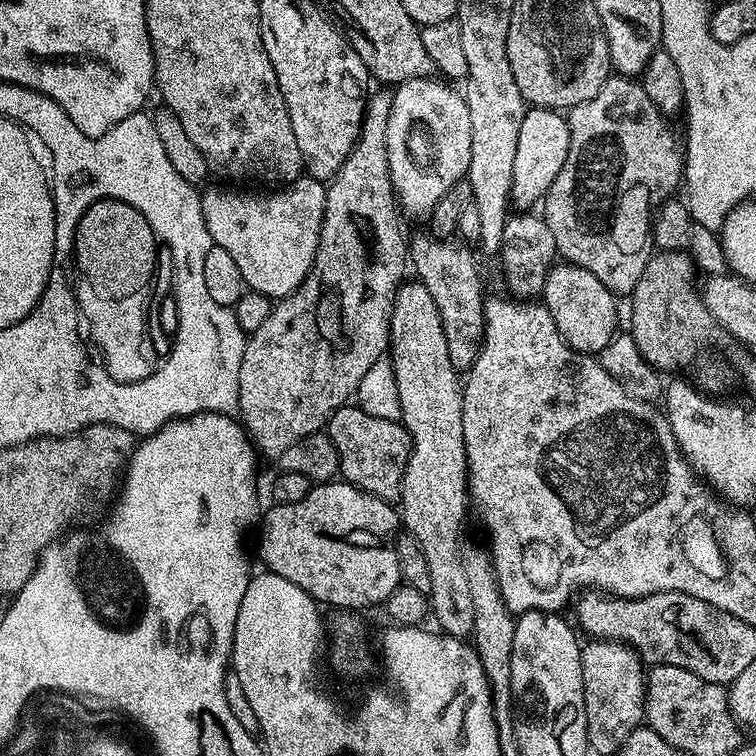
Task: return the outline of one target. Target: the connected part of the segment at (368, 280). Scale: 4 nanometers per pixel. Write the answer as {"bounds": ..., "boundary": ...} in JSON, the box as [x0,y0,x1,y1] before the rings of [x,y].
{"bounds":[238,90,410,462],"boundary":[[[380,90],[384,92],[373,91],[369,95],[364,106],[364,117],[362,118],[362,126],[360,133],[356,139],[356,145],[350,150],[350,154],[346,158],[346,162],[342,162],[339,172],[332,177],[330,183],[326,188],[326,206],[324,207],[324,217],[322,218],[322,226],[320,227],[320,241],[318,242],[318,250],[316,251],[316,260],[312,263],[312,268],[308,272],[308,277],[303,280],[296,289],[291,292],[289,296],[284,297],[283,300],[275,301],[272,305],[272,313],[270,318],[266,318],[266,322],[262,322],[262,326],[258,326],[258,330],[254,330],[244,341],[244,353],[242,354],[242,366],[238,370],[238,419],[244,426],[245,432],[248,433],[248,439],[252,441],[257,453],[261,457],[269,456],[270,461],[276,462],[281,454],[290,449],[290,446],[298,442],[300,439],[306,439],[310,435],[319,433],[321,429],[327,425],[328,420],[337,410],[345,407],[355,397],[356,387],[362,382],[362,377],[365,376],[366,370],[370,370],[370,366],[374,366],[374,362],[378,362],[389,351],[390,348],[390,322],[392,321],[392,307],[396,301],[396,291],[399,290],[401,284],[405,283],[406,276],[404,271],[409,271],[410,268],[410,244],[406,239],[404,240],[404,232],[400,229],[400,216],[402,217],[401,209],[398,207],[396,192],[392,188],[392,179],[390,178],[390,166],[388,165],[388,155],[386,154],[386,122],[390,122],[390,106],[392,105],[392,92],[388,90]]]}

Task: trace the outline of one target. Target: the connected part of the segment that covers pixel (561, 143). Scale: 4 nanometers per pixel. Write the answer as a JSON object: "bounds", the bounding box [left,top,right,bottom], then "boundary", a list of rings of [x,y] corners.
{"bounds":[511,107,570,210],"boundary":[[[529,107],[522,118],[522,126],[518,133],[517,154],[514,159],[511,203],[517,209],[532,210],[547,196],[554,178],[558,178],[558,170],[562,170],[562,162],[566,162],[566,154],[570,150],[570,130],[568,121],[559,111],[551,108]]]}

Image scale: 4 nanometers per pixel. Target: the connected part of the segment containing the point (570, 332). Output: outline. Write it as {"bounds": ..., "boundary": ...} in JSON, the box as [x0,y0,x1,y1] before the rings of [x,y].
{"bounds":[542,262,618,354],"boundary":[[[567,262],[557,263],[548,269],[542,303],[550,310],[564,341],[575,352],[599,354],[618,335],[616,300],[613,292],[605,284],[598,282],[598,278],[590,274],[590,270]]]}

